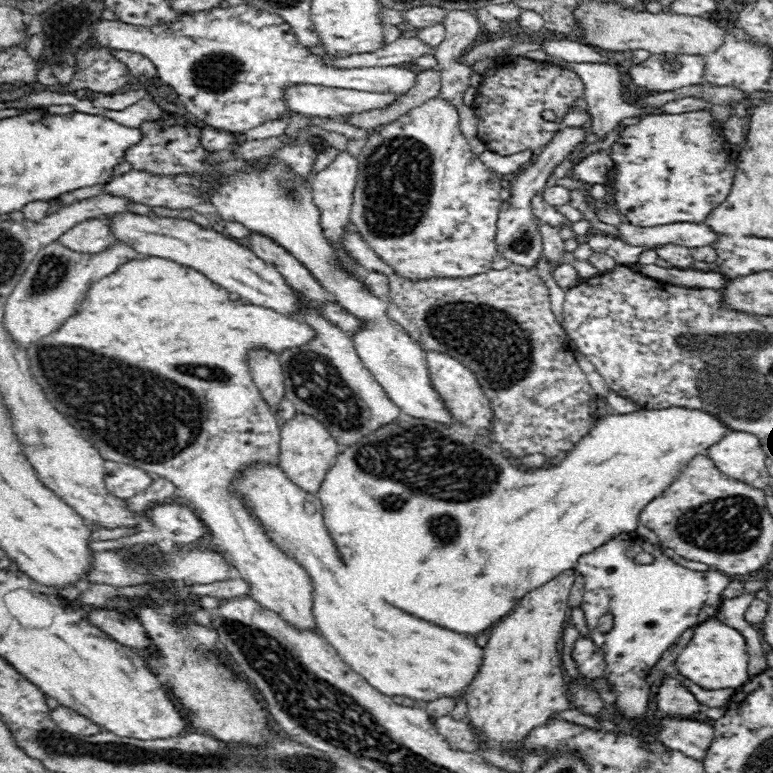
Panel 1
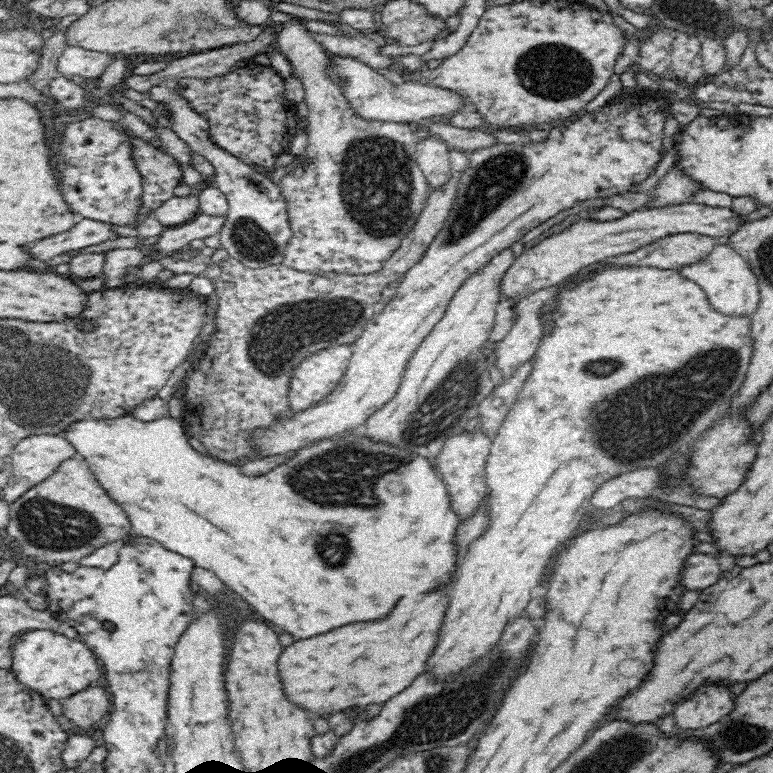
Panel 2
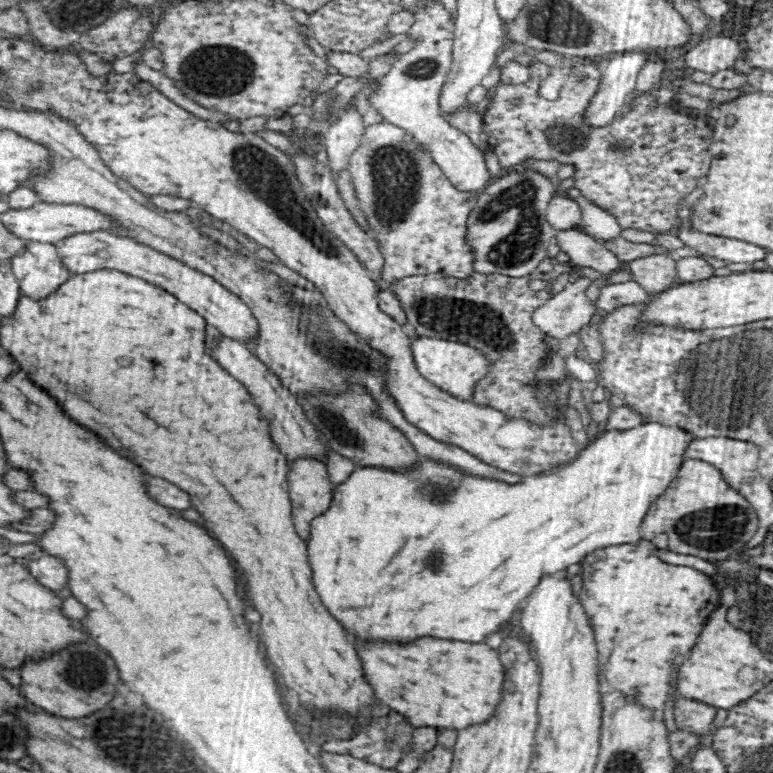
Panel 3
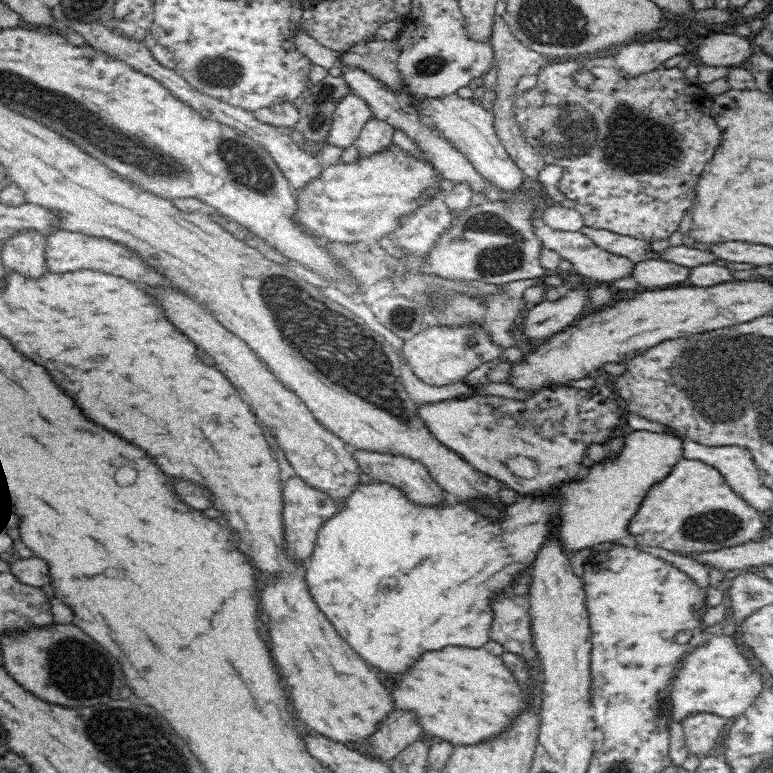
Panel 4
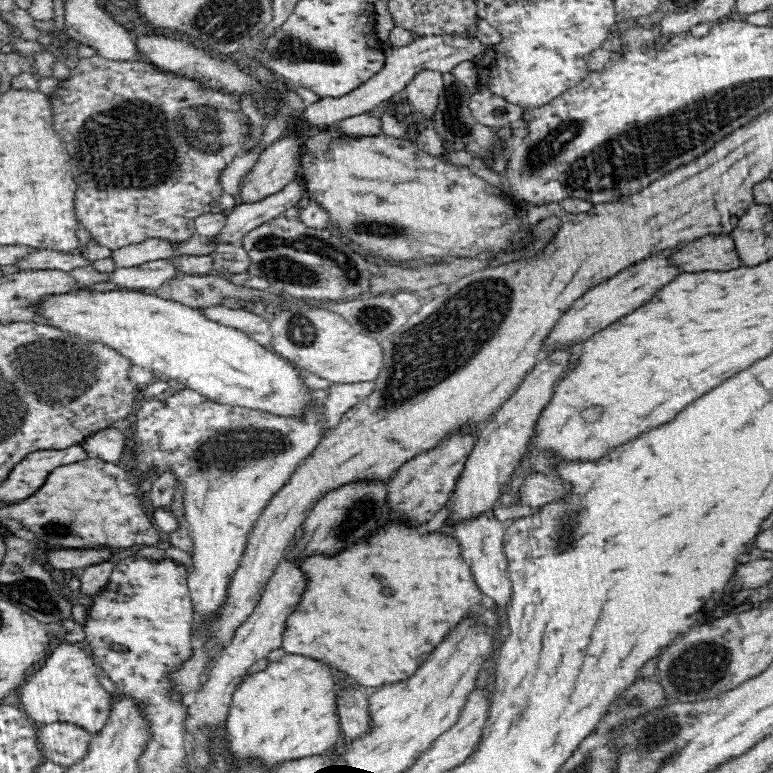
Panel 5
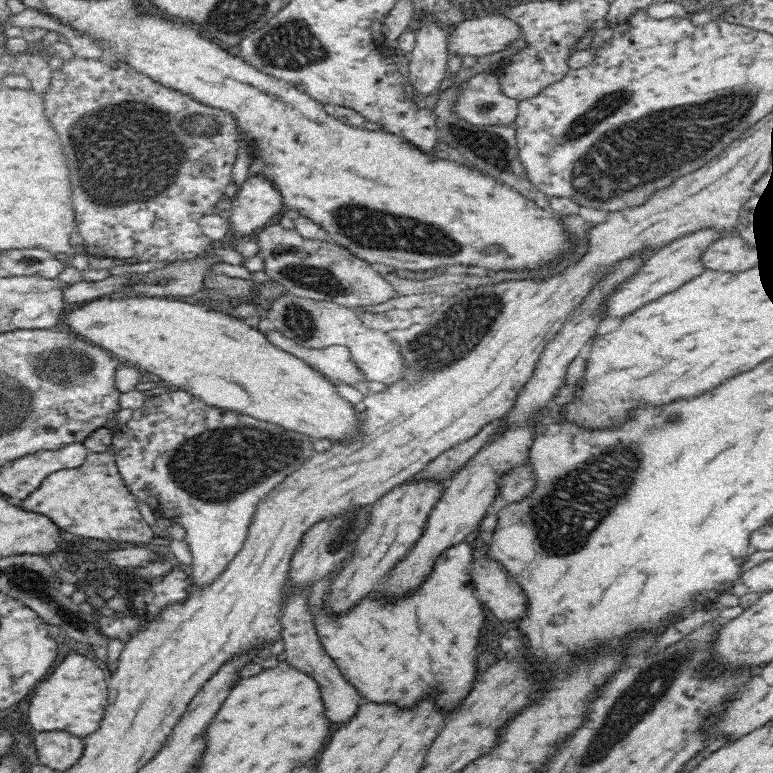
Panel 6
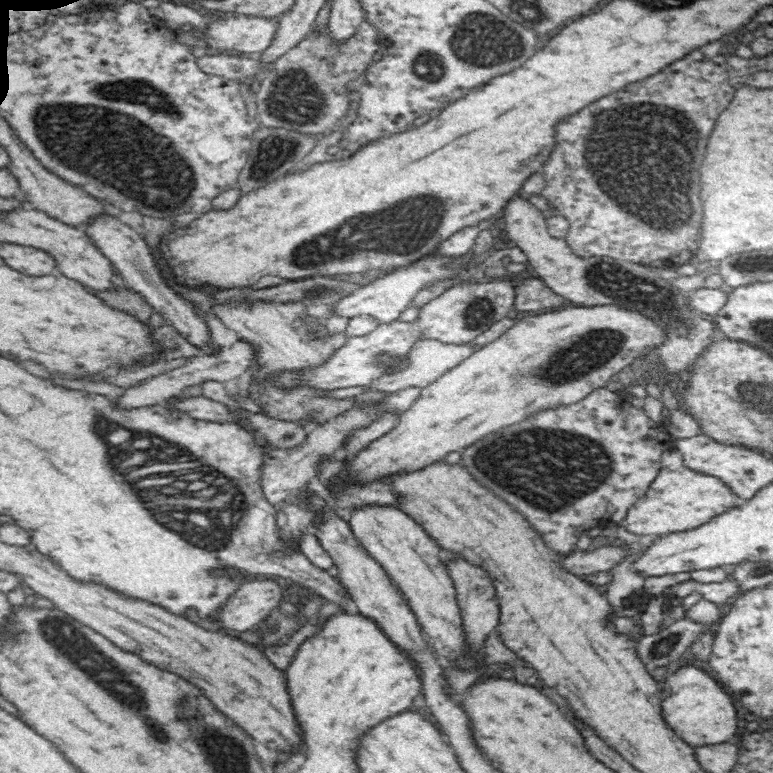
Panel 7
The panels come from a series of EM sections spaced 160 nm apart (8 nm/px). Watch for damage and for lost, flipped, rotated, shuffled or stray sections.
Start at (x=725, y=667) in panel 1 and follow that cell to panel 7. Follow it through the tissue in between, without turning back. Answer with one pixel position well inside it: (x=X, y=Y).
(x=701, y=713)

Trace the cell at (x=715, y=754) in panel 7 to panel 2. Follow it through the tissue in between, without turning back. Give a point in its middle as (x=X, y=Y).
(x=85, y=709)

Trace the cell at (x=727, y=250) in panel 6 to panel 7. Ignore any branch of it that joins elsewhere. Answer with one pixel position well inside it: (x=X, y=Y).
(x=28, y=261)

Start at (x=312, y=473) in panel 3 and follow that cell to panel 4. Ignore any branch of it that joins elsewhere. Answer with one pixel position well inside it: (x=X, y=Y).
(x=305, y=509)

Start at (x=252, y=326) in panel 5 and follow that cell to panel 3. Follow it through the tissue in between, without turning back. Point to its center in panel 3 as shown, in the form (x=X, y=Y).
(x=566, y=313)

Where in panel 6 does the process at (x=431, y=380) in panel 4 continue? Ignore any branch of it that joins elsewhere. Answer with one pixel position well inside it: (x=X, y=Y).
(x=315, y=325)

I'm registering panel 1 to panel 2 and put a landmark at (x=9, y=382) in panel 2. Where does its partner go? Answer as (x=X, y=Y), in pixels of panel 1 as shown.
(x=763, y=382)

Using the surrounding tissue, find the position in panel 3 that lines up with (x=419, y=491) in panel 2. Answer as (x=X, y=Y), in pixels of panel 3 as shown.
(x=353, y=491)

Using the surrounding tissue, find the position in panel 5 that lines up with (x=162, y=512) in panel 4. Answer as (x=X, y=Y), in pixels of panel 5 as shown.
(x=610, y=512)

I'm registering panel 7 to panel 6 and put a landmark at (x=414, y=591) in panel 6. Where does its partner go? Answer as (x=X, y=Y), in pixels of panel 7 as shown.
(x=358, y=591)

